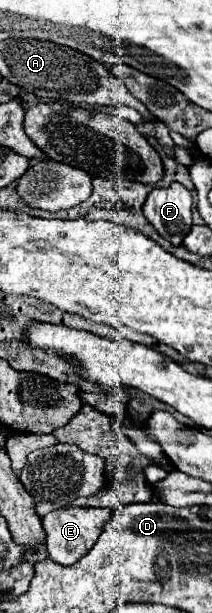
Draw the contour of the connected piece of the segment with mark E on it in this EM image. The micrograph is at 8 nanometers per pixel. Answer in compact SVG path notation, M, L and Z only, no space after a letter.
M65 507L55 513L45 515L45 531L47 531L46 547L49 557L59 565L75 565L99 539L103 523L111 519L111 509L83 509L83 507Z

